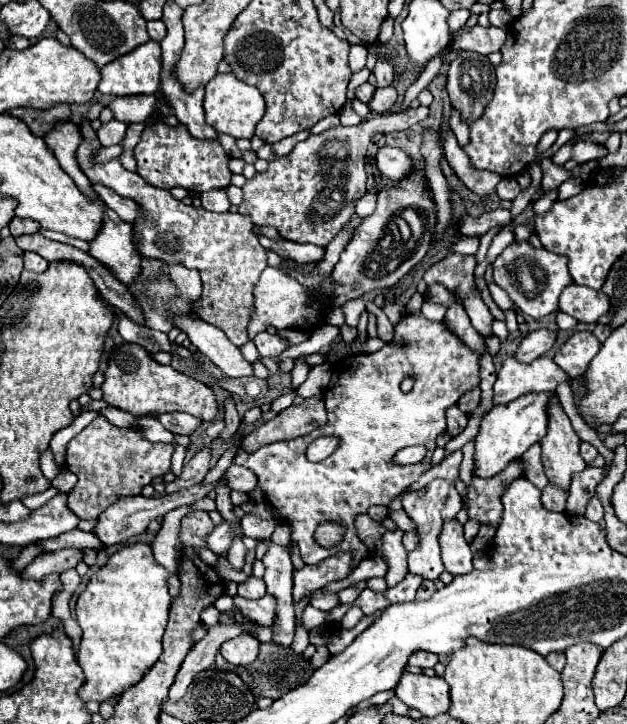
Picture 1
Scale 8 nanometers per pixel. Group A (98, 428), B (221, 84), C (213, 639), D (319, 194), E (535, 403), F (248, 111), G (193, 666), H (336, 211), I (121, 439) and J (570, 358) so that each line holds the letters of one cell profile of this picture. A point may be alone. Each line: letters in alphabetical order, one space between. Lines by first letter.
A I
B F
C G
D H
E
J

